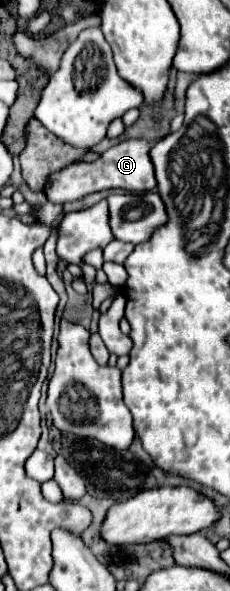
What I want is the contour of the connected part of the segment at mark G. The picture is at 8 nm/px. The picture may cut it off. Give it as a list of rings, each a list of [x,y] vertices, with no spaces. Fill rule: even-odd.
[[[124,139],[112,145],[108,151],[102,153],[98,161],[92,165],[72,165],[66,167],[62,173],[52,175],[52,179],[44,189],[48,201],[52,203],[70,203],[78,201],[90,193],[104,191],[104,189],[128,189],[132,193],[146,193],[156,187],[154,165],[150,161],[150,143],[146,139]]]

